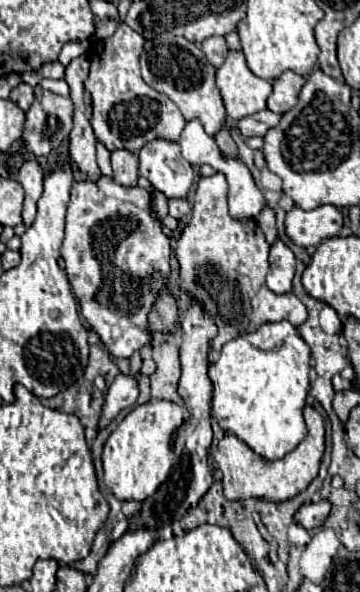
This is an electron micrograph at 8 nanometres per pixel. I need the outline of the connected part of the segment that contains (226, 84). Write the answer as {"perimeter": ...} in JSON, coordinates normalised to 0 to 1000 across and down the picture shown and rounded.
{"perimeter":[[[639,86],[639,90],[633,90],[622,110],[600,120],[600,144],[606,144],[611,157],[617,157],[628,191],[633,191],[633,198],[650,201],[650,204],[739,184],[739,167],[744,167],[744,160],[756,157],[750,137],[711,130],[711,127],[689,117],[672,86]]]}

